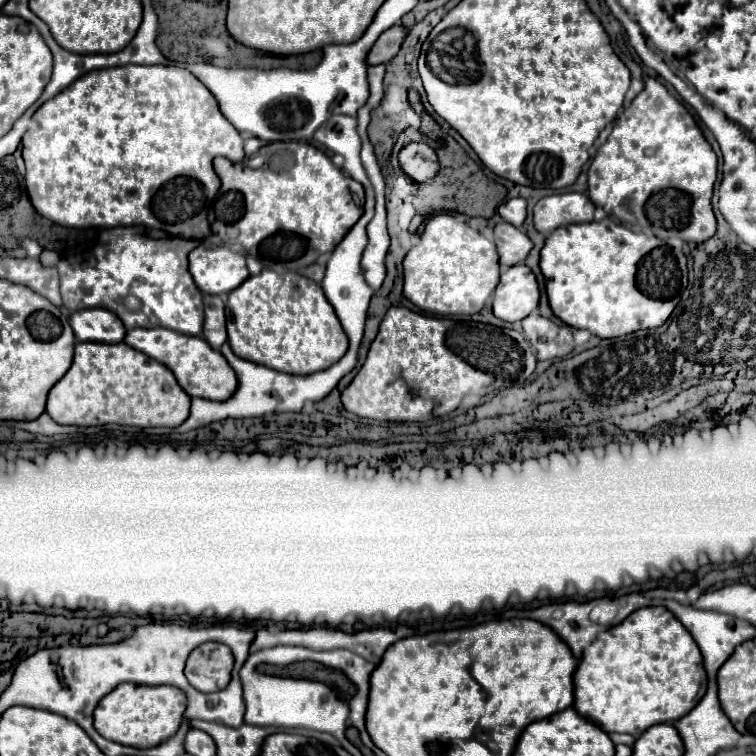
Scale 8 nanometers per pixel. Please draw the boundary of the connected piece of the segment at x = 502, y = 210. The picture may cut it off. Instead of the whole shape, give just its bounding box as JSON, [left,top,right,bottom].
[498,197,526,227]

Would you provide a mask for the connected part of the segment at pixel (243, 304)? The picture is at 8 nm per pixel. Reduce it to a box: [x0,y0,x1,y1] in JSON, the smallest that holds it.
[226,265,348,375]

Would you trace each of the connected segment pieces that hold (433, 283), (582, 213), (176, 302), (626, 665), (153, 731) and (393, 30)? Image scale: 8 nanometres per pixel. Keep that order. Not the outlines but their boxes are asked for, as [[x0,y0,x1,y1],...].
[[404,213,500,315],[534,193,596,235],[58,227,204,335],[574,607,708,737],[94,683,186,747],[368,25,408,65]]

